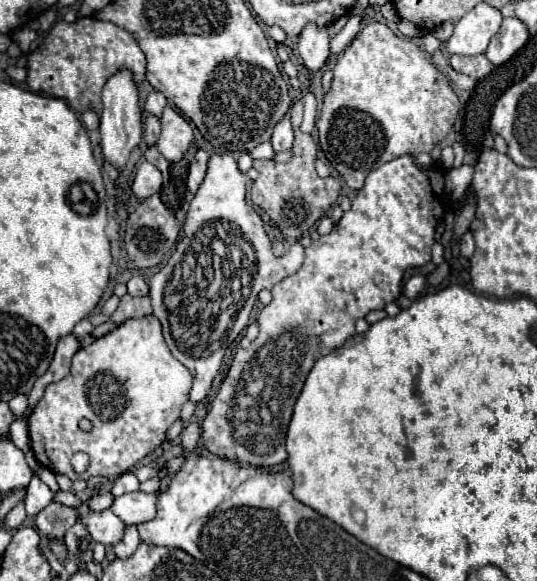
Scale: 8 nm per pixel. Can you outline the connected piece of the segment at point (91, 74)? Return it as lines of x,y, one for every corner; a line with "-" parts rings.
81,16
71,24
57,20
43,44
27,58
27,86
37,94
43,92
47,96
63,98
77,114
87,110
99,114
103,108
101,90
105,82
123,68
133,74
137,86
145,82
145,54
127,30
93,16

